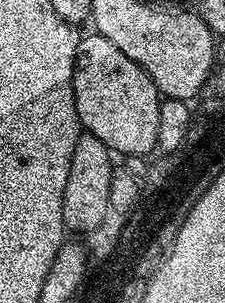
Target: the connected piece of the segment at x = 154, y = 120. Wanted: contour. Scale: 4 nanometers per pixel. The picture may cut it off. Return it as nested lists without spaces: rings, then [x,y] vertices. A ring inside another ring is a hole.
[[[95,34],[85,35],[81,39],[72,85],[83,131],[101,140],[121,157],[146,156],[158,138],[162,97],[152,79],[134,62],[130,62],[130,58],[126,58],[126,54],[122,54],[114,42]]]

